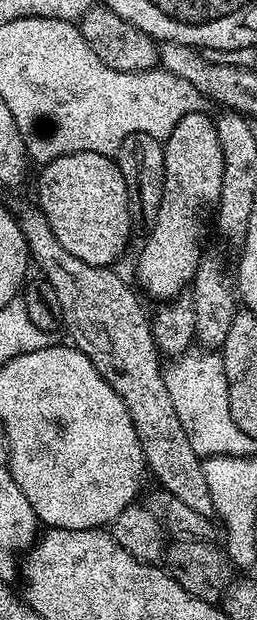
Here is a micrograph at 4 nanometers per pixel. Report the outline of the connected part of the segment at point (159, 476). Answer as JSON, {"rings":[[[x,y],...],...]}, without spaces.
{"rings":[[[38,206],[23,207],[17,211],[19,228],[27,242],[27,253],[32,264],[39,266],[38,274],[46,279],[49,285],[53,285],[53,290],[57,292],[57,298],[61,301],[61,313],[63,314],[63,327],[70,342],[105,377],[105,381],[125,401],[125,409],[129,409],[129,417],[133,421],[133,429],[137,429],[137,441],[143,450],[143,461],[148,472],[155,474],[155,479],[168,492],[170,498],[176,499],[182,505],[187,505],[193,509],[194,513],[215,515],[213,497],[209,497],[209,485],[205,482],[203,472],[203,459],[193,451],[185,431],[181,427],[177,412],[173,409],[173,402],[166,389],[163,380],[164,370],[159,365],[161,352],[154,343],[153,333],[151,332],[151,322],[149,313],[139,304],[137,296],[131,292],[131,287],[115,272],[111,267],[94,267],[85,265],[85,261],[77,261],[61,241],[53,233],[49,221],[44,217],[43,212]]]}

